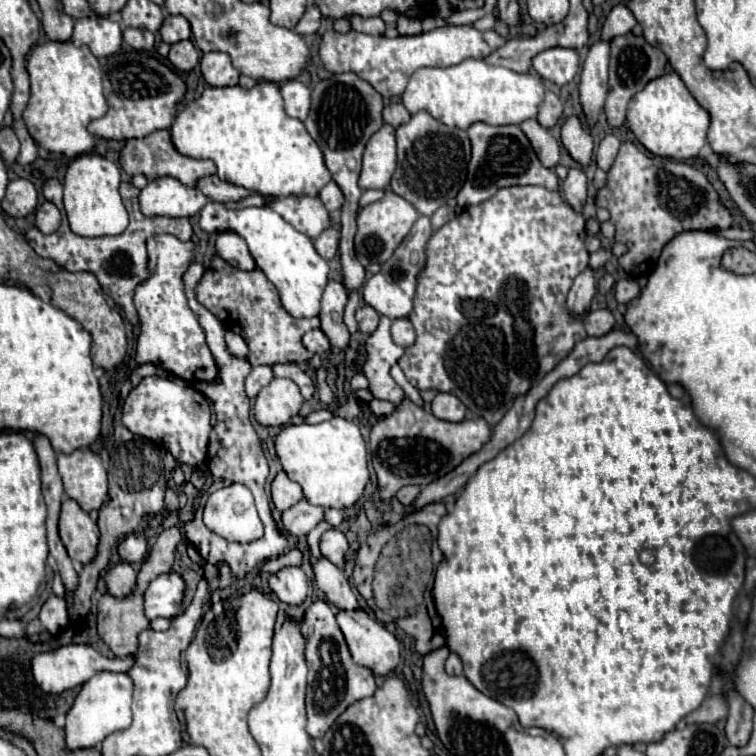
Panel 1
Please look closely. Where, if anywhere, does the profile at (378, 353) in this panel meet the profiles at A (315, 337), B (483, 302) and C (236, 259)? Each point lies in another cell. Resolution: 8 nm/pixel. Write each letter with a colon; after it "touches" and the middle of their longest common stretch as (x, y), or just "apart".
A: apart
B: touches (402, 356)
C: apart

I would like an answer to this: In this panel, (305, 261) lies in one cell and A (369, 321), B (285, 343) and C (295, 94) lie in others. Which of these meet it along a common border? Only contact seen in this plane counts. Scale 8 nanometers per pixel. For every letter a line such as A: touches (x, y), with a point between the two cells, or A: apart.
A: apart
B: touches (280, 297)
C: apart

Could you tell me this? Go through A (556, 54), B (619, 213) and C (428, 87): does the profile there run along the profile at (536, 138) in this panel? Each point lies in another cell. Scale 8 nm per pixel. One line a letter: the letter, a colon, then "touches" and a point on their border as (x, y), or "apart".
A: apart
B: apart
C: touches (526, 119)

